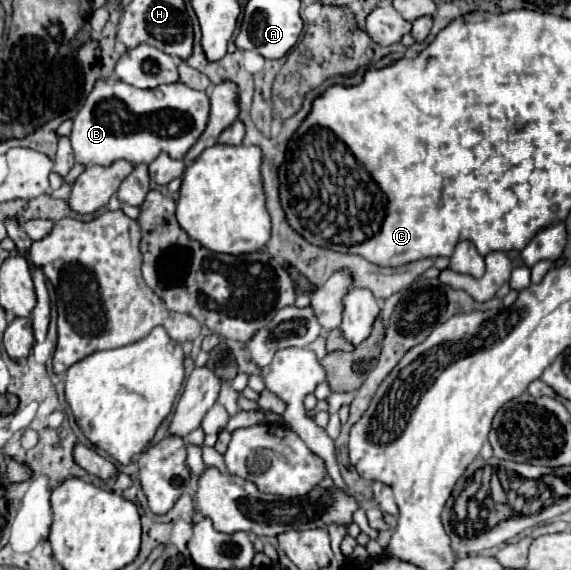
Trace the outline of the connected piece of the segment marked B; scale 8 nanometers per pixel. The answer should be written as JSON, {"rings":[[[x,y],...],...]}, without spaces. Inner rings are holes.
{"rings":[[[99,80],[93,92],[87,96],[83,108],[73,120],[73,132],[71,132],[71,148],[75,154],[75,160],[83,166],[99,164],[99,166],[111,166],[115,160],[127,160],[131,164],[151,164],[159,152],[171,154],[171,158],[185,158],[189,148],[197,142],[197,138],[203,134],[209,120],[209,96],[207,92],[197,92],[181,82],[165,84],[155,90],[135,90],[133,86],[127,86],[125,82],[109,84],[105,80]]]}

